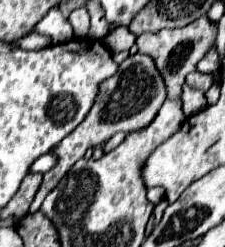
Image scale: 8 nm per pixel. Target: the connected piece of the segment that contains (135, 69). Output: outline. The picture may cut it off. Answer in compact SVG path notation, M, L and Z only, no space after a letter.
M141 53L129 55L119 65L117 73L113 77L105 79L105 83L101 83L97 99L93 101L89 115L75 127L75 131L71 131L71 135L67 135L51 151L57 157L57 165L43 175L43 183L31 203L31 213L35 213L41 207L45 195L63 179L63 175L73 167L75 161L79 161L85 155L85 151L89 147L97 147L97 145L105 143L109 137L113 137L119 131L133 133L133 131L143 129L145 125L149 125L153 121L153 115L157 115L157 111L161 109L161 103L165 101L165 97L167 97L167 91L165 91L163 79L161 79L153 59L147 55L141 55Z

